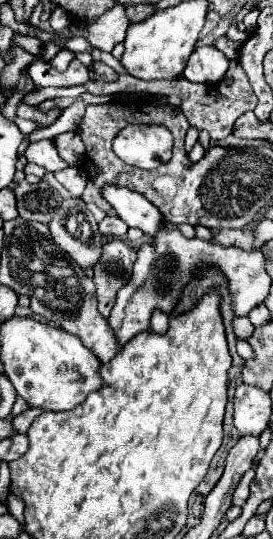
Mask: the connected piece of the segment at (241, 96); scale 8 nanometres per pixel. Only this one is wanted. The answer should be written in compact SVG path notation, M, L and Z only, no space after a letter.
M231 61L229 63L229 71L225 73L225 79L221 79L219 83L189 83L187 79L173 79L173 81L139 81L131 75L119 75L117 81L113 83L101 83L101 81L89 81L83 85L75 85L75 87L47 87L32 91L23 96L22 101L28 105L38 106L47 99L71 98L75 99L81 93L93 93L93 95L113 95L113 93L149 93L149 95L177 95L181 97L181 105L179 109L183 111L185 119L189 121L191 127L195 127L197 131L207 131L211 135L213 141L225 139L231 131L233 131L233 123L239 115L243 115L245 111L253 111L257 105L257 97L253 95L253 89L249 85L249 79L241 67L239 61Z

